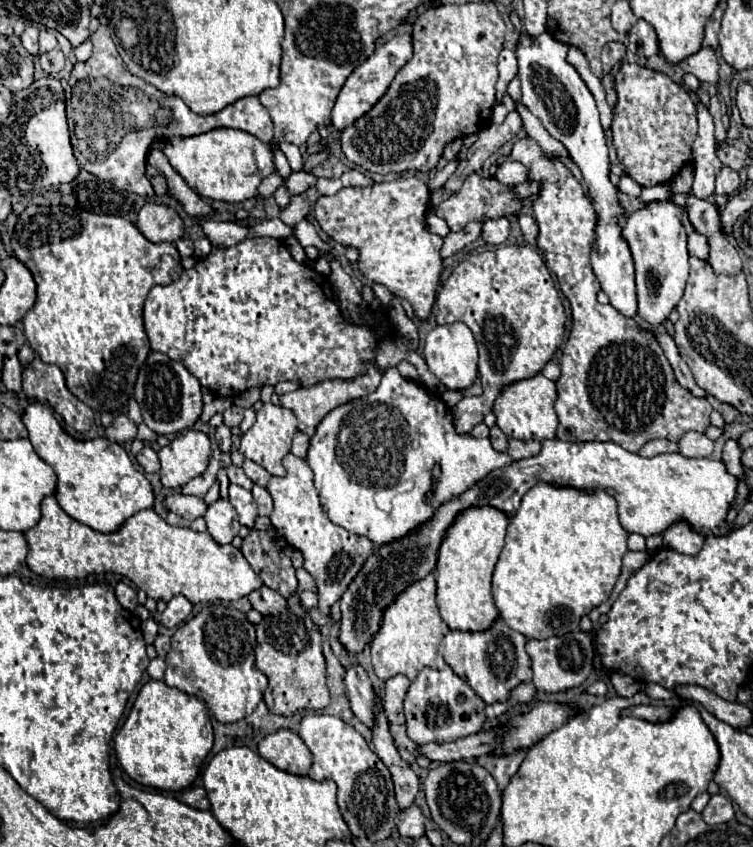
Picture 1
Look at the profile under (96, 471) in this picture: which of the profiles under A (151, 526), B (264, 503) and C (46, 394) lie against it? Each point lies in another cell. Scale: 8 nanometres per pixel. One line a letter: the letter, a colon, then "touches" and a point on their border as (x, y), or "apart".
A: touches (90, 526)
B: apart
C: touches (42, 402)

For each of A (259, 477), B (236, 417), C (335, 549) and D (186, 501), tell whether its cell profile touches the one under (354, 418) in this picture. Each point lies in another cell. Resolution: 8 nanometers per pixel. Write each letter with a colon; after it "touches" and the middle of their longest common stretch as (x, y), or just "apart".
A: apart
B: apart
C: touches (327, 514)
D: apart

